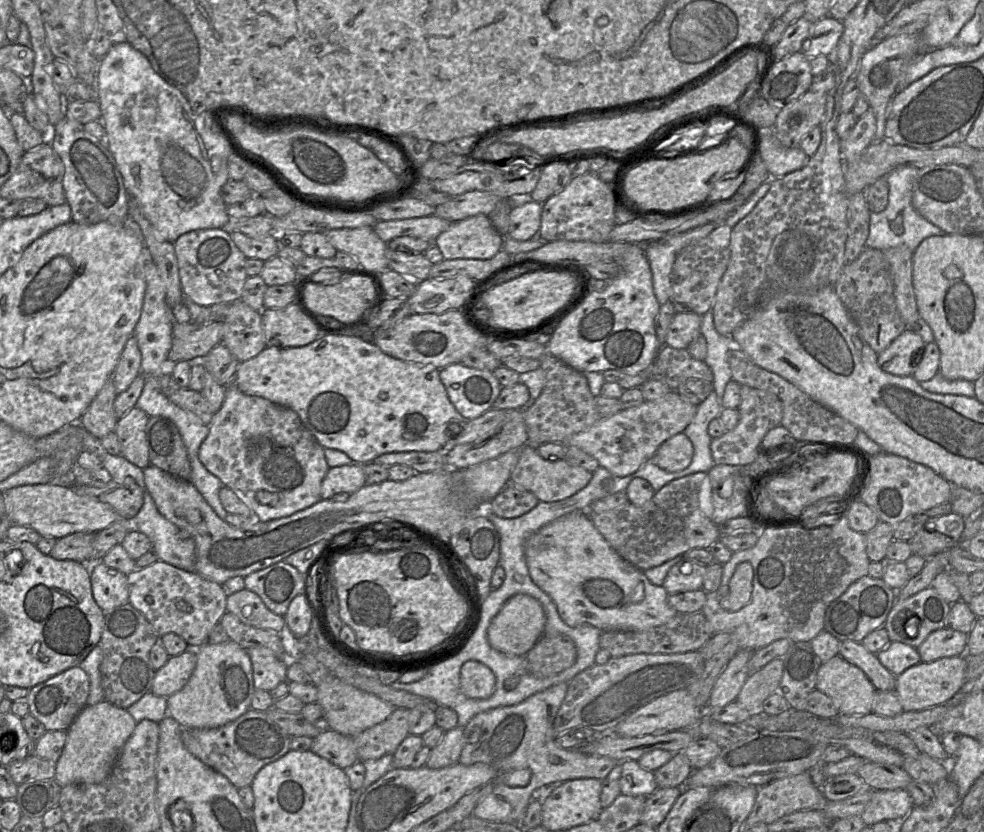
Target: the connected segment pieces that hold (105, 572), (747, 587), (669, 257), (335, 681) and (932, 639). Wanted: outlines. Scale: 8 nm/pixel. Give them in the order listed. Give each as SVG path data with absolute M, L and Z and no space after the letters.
M102 561L90 565L93 598L104 613L129 602L127 575Z
M749 562L739 563L729 582L729 592L721 599L723 609L735 612L750 600L753 589L753 568Z
M708 223L691 231L642 245L652 271L654 294L660 305L672 301L671 273L677 254L689 244L708 236L720 225Z
M331 674L322 684L317 686L316 703L322 708L330 730L350 737L383 722L396 709L390 703L346 684Z
M949 626L931 632L917 647L922 662L932 662L944 657L964 656L968 634Z

